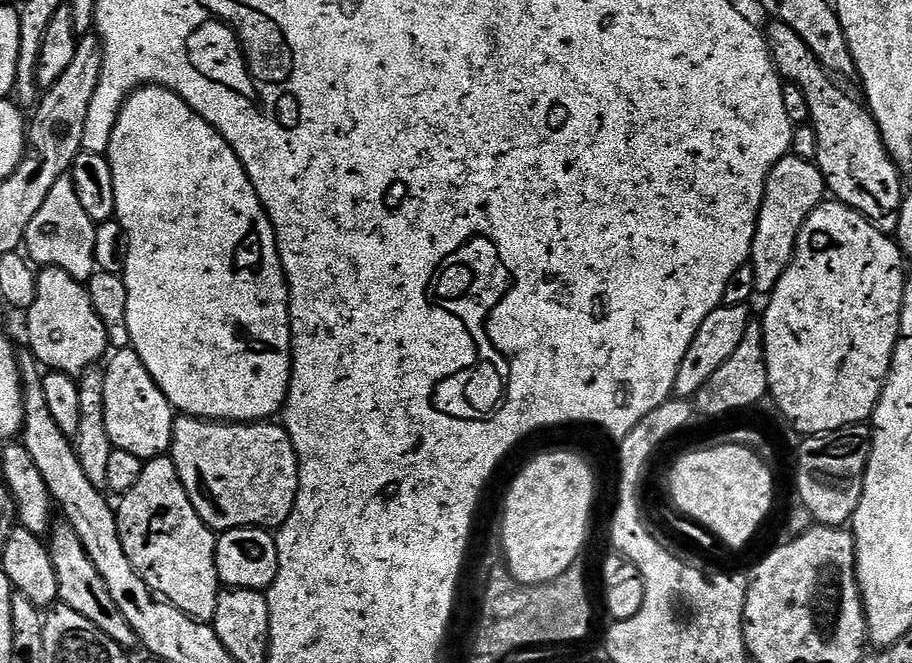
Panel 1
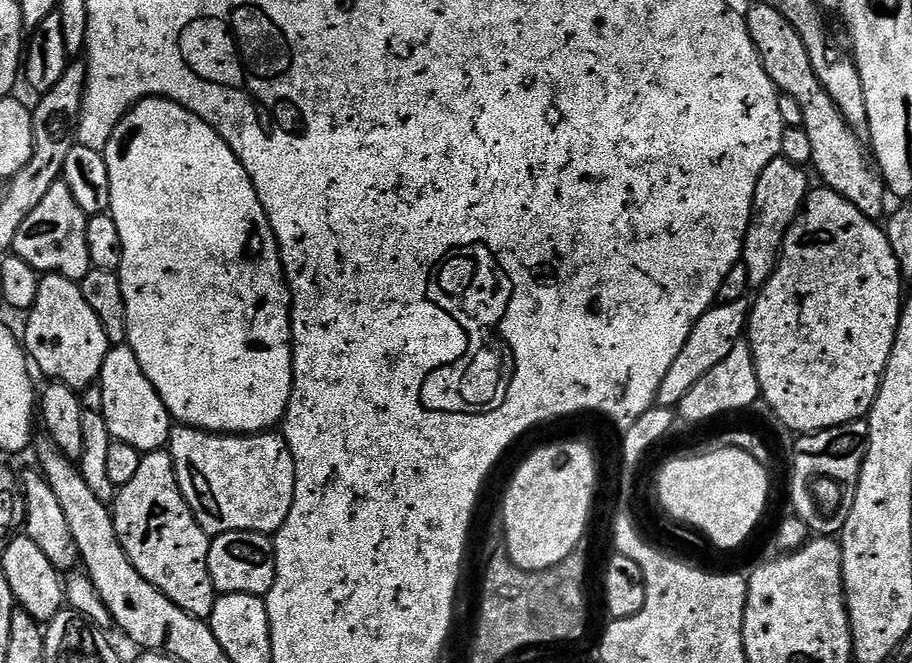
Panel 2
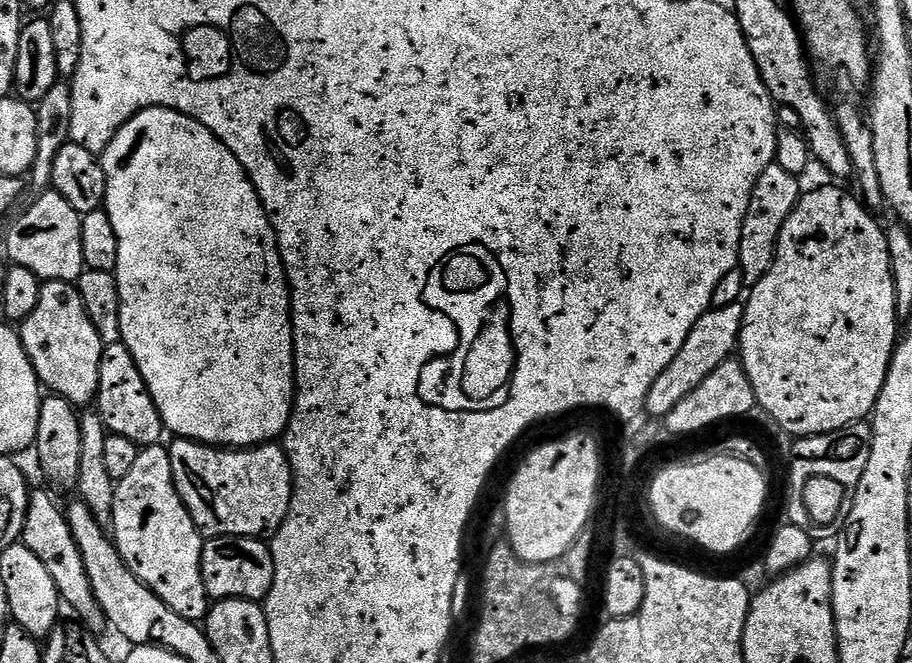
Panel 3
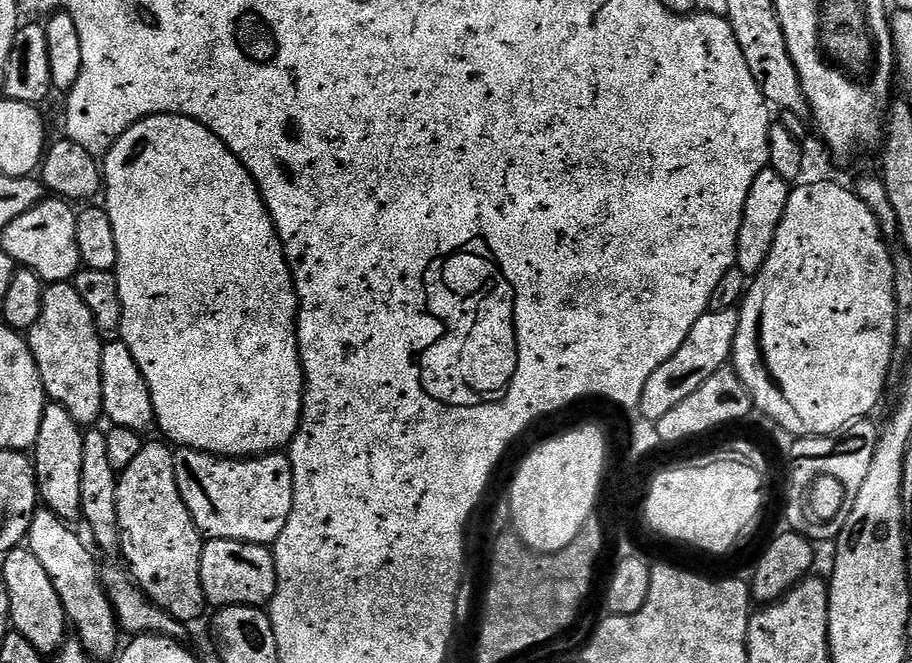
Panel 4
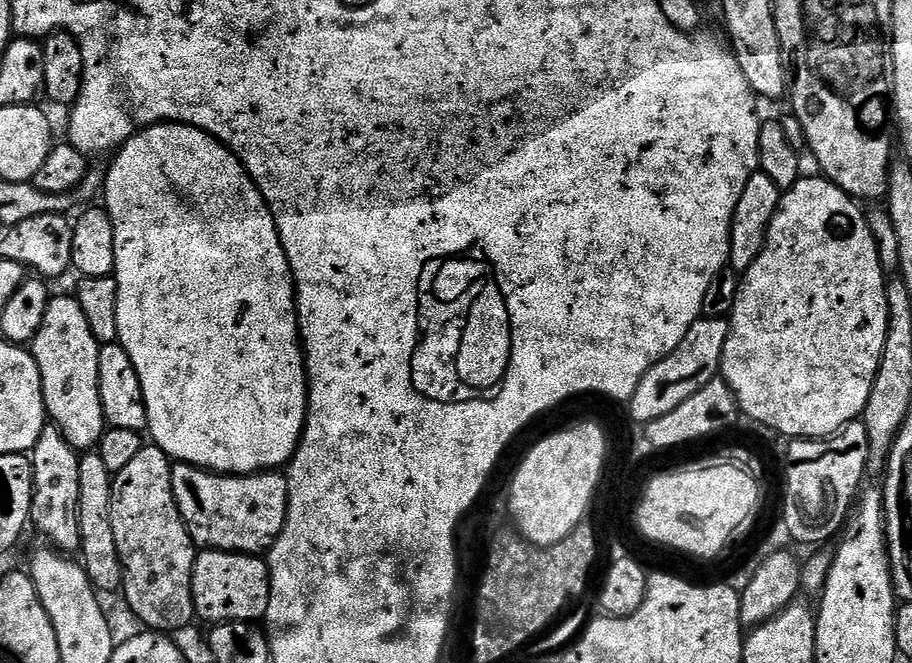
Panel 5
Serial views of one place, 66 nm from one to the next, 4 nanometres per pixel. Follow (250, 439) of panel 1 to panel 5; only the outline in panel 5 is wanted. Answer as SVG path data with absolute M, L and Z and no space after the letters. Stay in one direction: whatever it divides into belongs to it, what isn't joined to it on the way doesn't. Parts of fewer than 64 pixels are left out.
M176 462L173 463L172 466L172 489L174 490L174 498L180 507L182 518L188 524L188 533L190 533L192 539L196 541L197 545L203 546L205 549L222 548L226 552L247 552L249 554L256 554L271 545L286 522L286 514L288 513L288 477L276 470L257 472L251 475L217 474L208 471L206 468L197 468L194 464Z

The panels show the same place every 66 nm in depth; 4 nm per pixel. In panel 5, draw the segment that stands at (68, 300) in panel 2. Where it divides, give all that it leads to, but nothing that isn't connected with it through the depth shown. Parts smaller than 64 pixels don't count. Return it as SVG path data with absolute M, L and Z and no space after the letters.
M53 295L46 306L42 326L38 326L38 334L31 342L30 351L34 362L38 362L38 374L42 374L45 413L59 425L77 450L95 449L106 427L98 386L101 347L75 295Z

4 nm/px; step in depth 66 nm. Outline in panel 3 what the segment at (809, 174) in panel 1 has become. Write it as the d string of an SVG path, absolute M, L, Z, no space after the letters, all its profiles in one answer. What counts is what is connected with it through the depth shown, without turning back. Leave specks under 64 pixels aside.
M775 162L766 166L754 186L754 194L750 198L750 206L746 210L746 218L742 222L742 238L738 246L738 267L745 285L757 284L770 270L776 257L778 238L782 234L782 226L786 226L786 218L794 210L794 206L802 195L801 177L782 170Z

